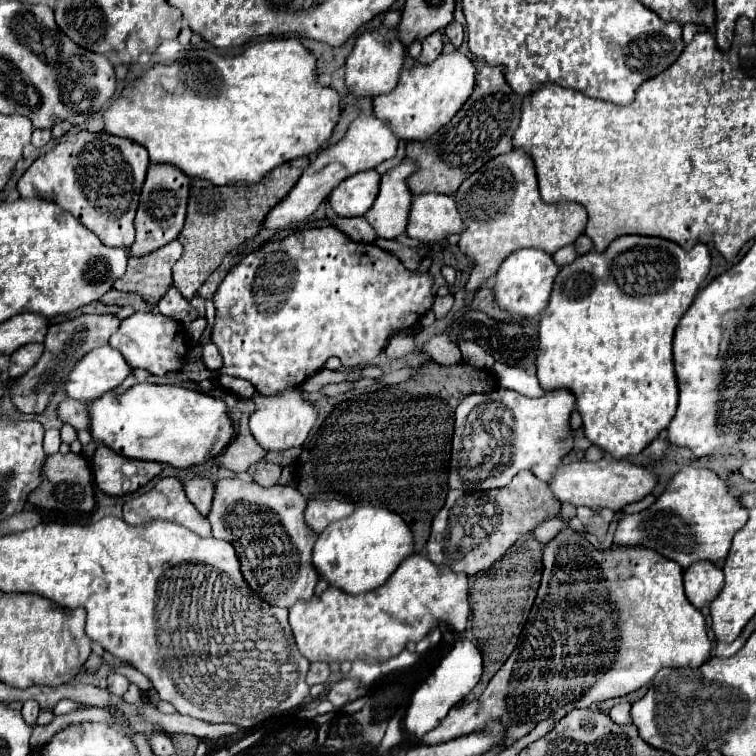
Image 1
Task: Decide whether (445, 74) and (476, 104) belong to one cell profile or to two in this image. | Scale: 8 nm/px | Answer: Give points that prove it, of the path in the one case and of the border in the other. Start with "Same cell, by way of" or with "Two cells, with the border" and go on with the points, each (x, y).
Two cells, with the border (407, 142), (430, 139), (441, 127), (449, 123), (457, 114), (457, 111), (461, 109), (463, 103), (473, 93), (476, 72), (478, 71)

